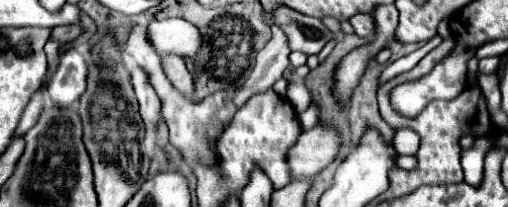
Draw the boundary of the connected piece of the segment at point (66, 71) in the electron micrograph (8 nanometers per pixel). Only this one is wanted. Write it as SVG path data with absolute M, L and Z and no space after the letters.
M73 48L65 50L61 64L51 78L49 96L57 108L73 108L87 90L87 66L81 54Z

